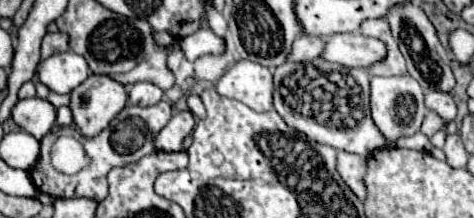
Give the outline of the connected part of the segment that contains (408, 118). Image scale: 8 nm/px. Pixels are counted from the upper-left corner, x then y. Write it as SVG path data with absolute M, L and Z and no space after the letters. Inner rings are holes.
M410 75L372 77L370 79L370 113L372 113L372 121L376 123L378 131L386 139L384 147L390 147L396 143L396 139L412 137L416 131L420 131L422 119L428 113L424 105L424 91L420 83L412 79Z

